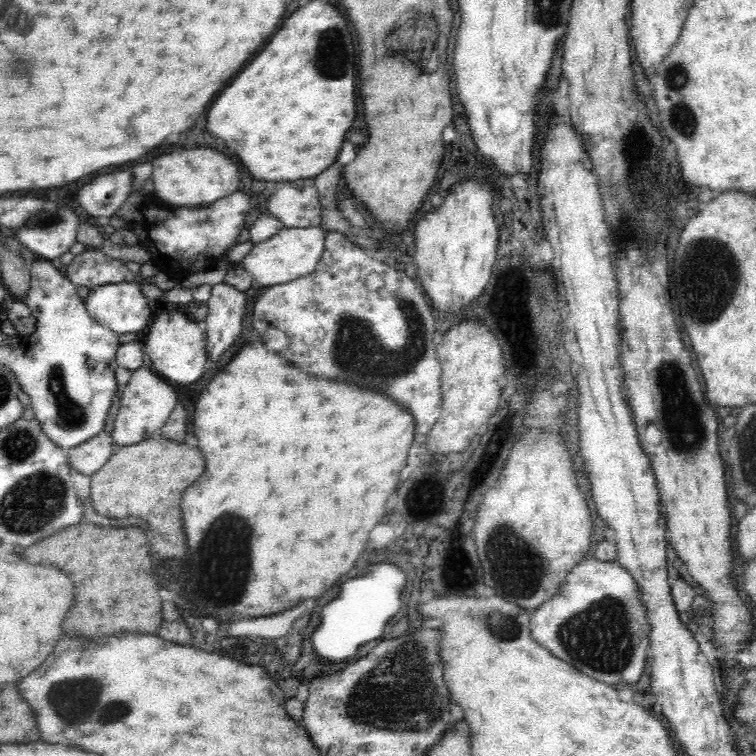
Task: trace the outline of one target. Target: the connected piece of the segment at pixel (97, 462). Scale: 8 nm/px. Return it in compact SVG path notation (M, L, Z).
M106 431L99 432L96 437L79 444L76 448L68 450L70 466L84 476L91 476L100 467L108 462L116 447L111 434Z

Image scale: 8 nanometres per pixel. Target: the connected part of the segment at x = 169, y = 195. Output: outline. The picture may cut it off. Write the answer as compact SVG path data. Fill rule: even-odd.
M196 148L192 152L182 150L182 152L172 152L156 158L152 178L154 178L154 193L158 198L186 208L212 204L214 200L236 192L240 186L238 166L222 152L210 148Z

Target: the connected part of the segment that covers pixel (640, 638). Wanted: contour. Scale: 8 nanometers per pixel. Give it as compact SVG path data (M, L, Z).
M590 555L577 562L560 585L559 592L531 613L532 639L589 678L611 686L623 682L636 684L642 678L649 646L648 619L634 577L617 560L601 561Z

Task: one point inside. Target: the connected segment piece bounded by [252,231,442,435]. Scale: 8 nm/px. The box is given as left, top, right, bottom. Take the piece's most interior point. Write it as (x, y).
(352, 318)

